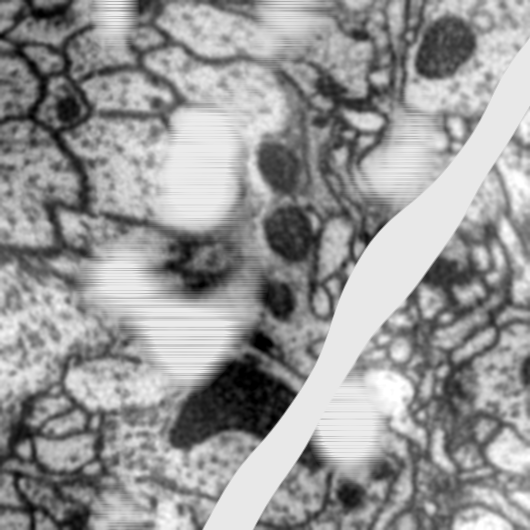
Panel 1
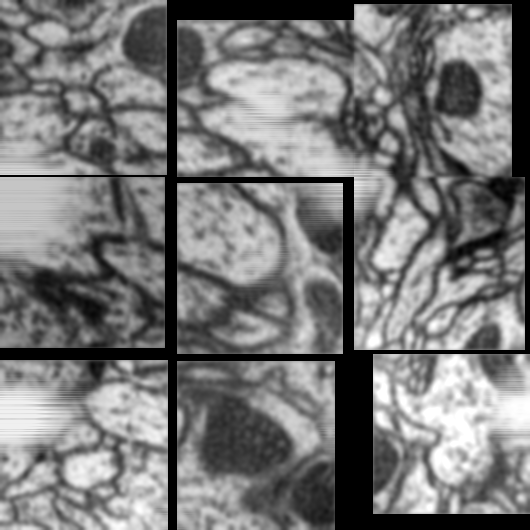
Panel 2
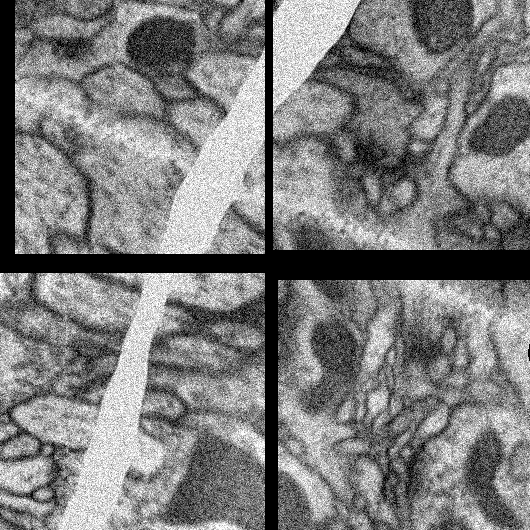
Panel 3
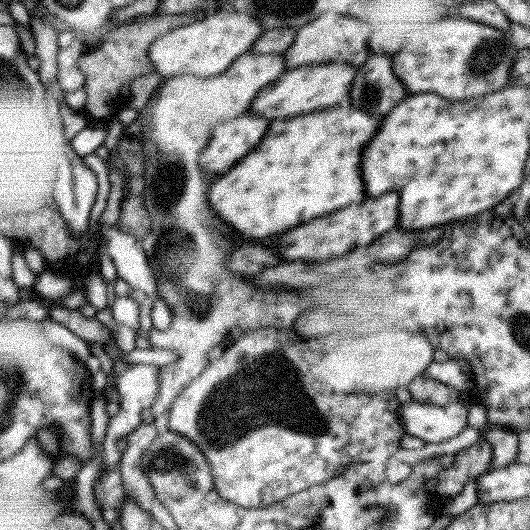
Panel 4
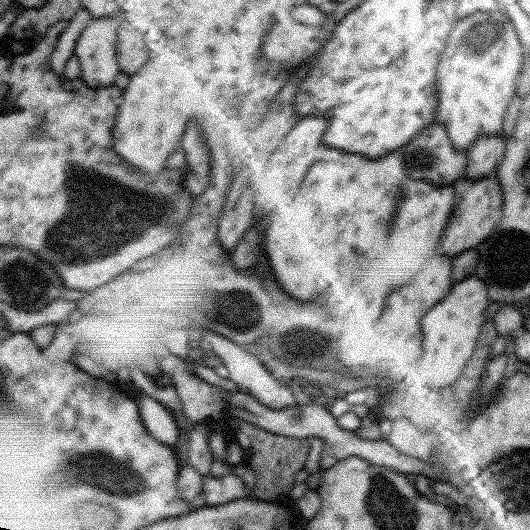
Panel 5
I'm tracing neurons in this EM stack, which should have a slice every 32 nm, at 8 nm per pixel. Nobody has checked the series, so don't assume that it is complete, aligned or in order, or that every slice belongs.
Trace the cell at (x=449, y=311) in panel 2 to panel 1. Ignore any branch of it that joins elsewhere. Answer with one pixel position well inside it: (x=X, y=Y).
(x=477, y=343)

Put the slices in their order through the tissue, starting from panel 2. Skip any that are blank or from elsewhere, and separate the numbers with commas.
2, 5, 3, 4, 1

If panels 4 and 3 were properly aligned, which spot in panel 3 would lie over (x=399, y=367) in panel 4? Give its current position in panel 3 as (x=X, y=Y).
(x=45, y=427)

